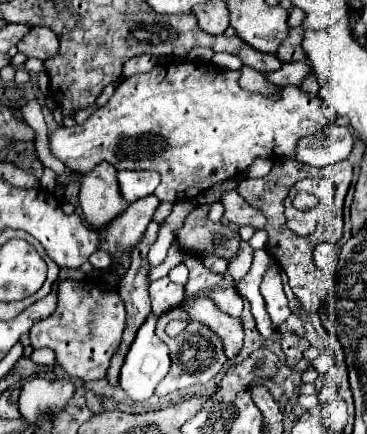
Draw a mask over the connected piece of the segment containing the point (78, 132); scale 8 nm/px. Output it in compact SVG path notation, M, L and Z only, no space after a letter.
M181 61L169 65L157 65L149 73L133 75L125 79L109 103L89 115L81 125L57 127L49 133L51 153L71 171L87 173L101 161L111 163L117 171L153 169L161 173L161 183L155 189L159 201L193 199L209 187L227 181L233 173L245 171L253 159L275 155L281 159L293 159L293 147L297 139L315 134L336 119L336 112L325 112L319 97L309 97L299 87L283 87L281 99L273 101L263 95L253 95L239 87L239 71L229 71L213 65L211 61Z

